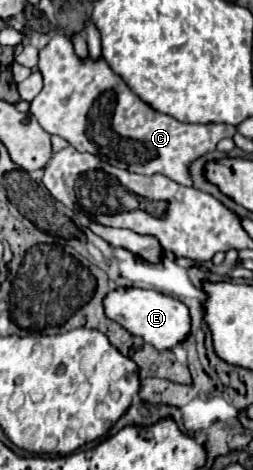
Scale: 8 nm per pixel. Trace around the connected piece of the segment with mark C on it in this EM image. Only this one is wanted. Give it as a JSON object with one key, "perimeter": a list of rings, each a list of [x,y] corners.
{"perimeter":[[[56,34],[50,40],[50,44],[40,50],[38,70],[44,76],[44,88],[30,102],[32,116],[36,116],[36,120],[48,134],[58,134],[64,140],[68,140],[70,146],[74,146],[76,150],[90,152],[90,154],[98,156],[100,160],[104,160],[106,164],[112,164],[116,168],[124,168],[124,170],[130,170],[136,174],[156,174],[158,172],[184,186],[192,186],[190,164],[196,158],[216,150],[218,142],[224,136],[232,138],[236,134],[236,126],[230,126],[230,124],[194,124],[192,126],[186,122],[178,122],[176,118],[172,118],[168,114],[156,112],[152,106],[142,102],[116,72],[112,72],[110,64],[104,60],[104,56],[80,58],[74,52],[74,46],[72,46],[72,40],[68,34]]]}

